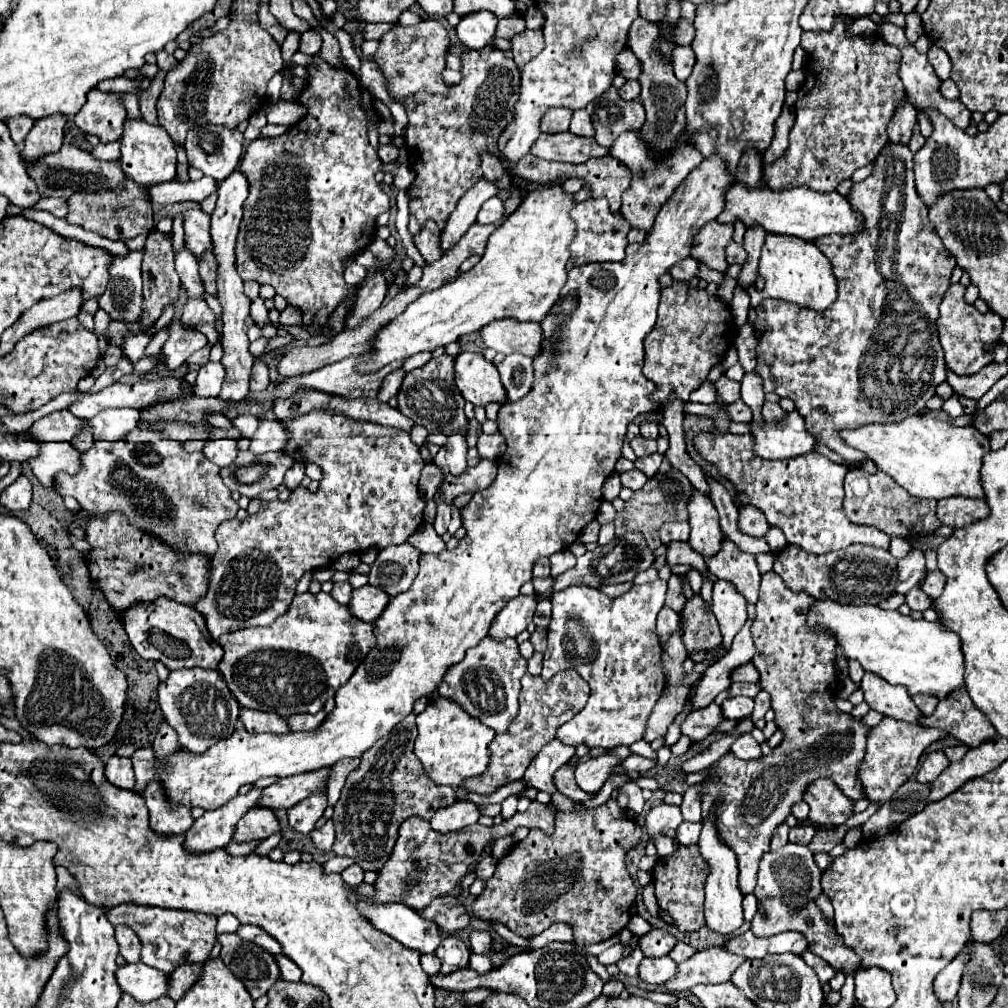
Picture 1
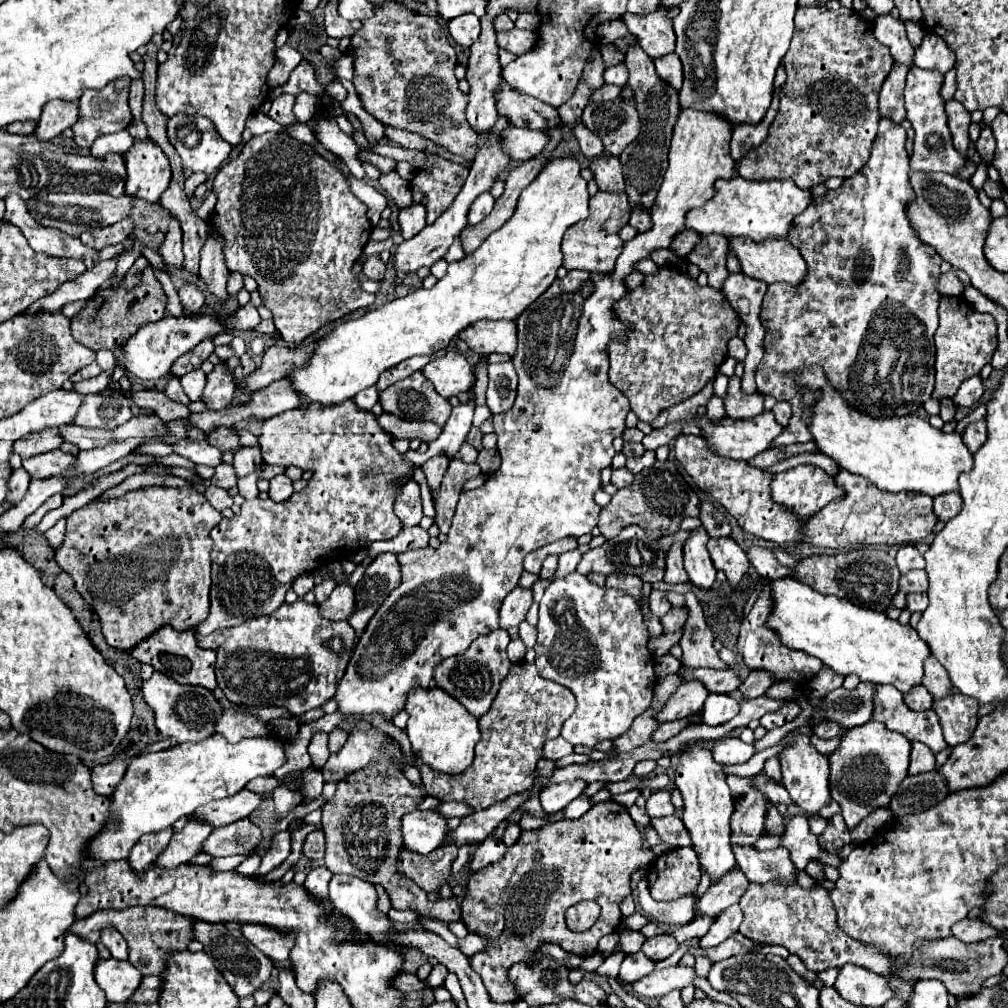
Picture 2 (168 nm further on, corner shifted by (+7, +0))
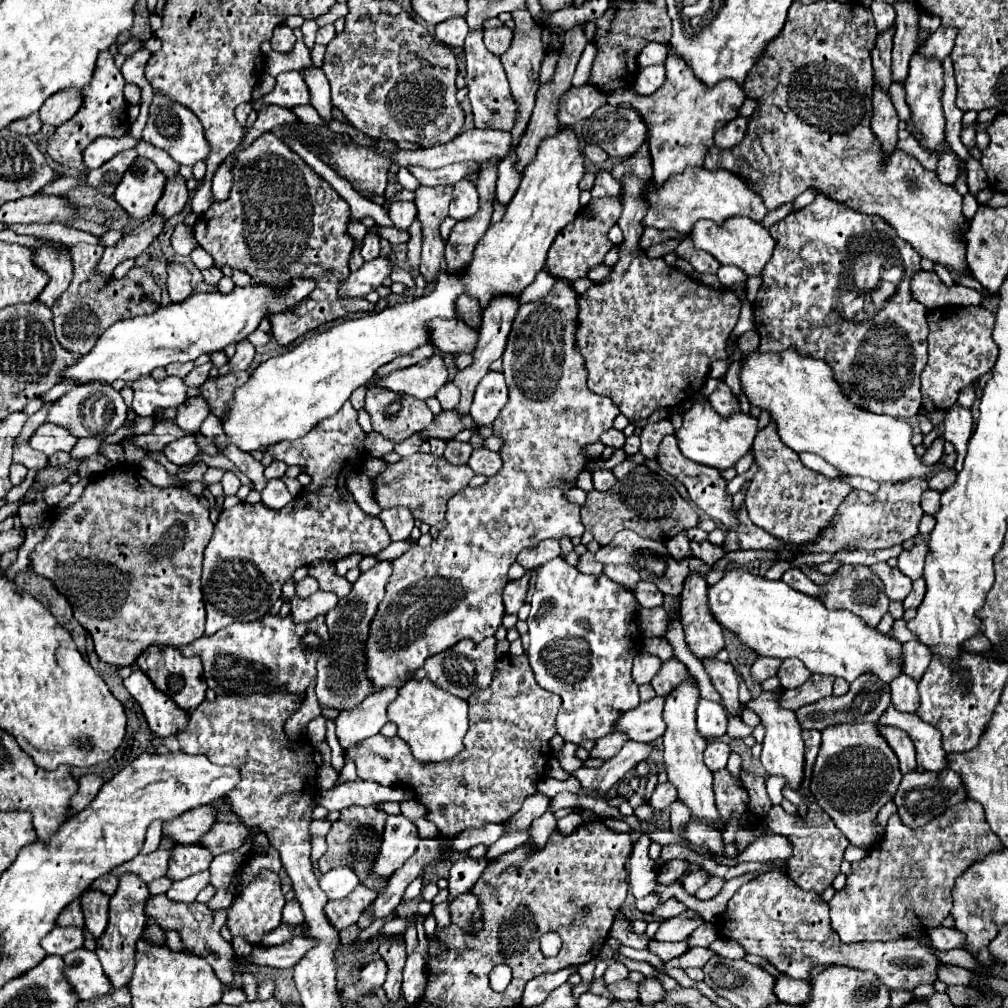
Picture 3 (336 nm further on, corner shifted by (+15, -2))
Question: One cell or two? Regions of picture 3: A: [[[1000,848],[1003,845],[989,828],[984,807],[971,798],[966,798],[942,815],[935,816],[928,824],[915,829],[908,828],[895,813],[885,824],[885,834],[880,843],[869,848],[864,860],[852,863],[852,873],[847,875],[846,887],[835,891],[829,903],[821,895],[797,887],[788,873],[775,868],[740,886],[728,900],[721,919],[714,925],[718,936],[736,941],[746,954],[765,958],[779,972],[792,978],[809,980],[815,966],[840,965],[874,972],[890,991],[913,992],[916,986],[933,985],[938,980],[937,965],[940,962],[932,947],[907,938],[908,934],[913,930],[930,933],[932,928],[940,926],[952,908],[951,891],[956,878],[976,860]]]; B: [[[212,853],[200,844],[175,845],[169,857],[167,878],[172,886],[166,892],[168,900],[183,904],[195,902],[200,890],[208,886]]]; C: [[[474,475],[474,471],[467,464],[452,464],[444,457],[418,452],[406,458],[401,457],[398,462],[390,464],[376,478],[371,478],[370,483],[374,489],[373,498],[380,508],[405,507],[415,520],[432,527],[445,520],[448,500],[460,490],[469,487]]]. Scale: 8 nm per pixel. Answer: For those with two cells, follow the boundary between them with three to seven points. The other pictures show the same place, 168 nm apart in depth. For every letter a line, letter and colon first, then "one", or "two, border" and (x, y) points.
A: two, border (829, 903), (831, 927), (845, 943), (906, 937)
B: two, border (207, 870), (199, 871), (173, 883)
C: one

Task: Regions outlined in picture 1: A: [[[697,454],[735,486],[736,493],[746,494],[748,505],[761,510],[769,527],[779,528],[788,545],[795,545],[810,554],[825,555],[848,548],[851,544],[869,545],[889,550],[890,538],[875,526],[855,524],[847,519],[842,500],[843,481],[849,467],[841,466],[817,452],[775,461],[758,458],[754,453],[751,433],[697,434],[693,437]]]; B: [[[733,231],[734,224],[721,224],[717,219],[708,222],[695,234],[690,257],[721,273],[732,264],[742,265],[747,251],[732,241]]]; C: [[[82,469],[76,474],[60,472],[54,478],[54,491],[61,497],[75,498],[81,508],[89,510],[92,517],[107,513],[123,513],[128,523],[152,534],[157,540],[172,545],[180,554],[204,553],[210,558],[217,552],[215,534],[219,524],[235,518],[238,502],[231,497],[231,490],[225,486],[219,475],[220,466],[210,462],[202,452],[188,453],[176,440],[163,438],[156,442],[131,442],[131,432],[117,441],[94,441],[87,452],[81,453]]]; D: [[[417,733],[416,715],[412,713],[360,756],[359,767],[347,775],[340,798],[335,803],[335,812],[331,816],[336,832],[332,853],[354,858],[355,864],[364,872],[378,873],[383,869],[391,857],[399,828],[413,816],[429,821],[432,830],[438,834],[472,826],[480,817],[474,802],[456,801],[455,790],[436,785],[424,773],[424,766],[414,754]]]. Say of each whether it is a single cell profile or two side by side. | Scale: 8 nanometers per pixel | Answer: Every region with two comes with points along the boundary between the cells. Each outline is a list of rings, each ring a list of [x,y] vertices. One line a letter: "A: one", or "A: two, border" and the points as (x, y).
A: one
B: two, border (731, 241), (724, 248), (727, 266)
C: one
D: two, border (455, 801), (440, 808), (427, 820)

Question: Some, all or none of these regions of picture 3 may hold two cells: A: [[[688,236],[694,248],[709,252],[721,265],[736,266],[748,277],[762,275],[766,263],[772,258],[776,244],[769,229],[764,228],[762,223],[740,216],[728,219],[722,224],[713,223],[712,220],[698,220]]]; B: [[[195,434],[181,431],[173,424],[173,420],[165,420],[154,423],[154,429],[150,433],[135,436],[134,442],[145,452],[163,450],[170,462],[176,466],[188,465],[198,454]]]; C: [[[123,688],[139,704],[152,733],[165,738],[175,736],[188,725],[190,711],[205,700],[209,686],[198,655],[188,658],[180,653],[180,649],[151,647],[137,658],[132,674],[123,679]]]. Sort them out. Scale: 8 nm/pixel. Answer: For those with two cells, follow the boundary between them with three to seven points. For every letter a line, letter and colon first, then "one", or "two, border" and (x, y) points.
A: one
B: two, border (189, 434), (174, 439), (162, 449)
C: two, border (136, 666), (158, 690), (188, 713)

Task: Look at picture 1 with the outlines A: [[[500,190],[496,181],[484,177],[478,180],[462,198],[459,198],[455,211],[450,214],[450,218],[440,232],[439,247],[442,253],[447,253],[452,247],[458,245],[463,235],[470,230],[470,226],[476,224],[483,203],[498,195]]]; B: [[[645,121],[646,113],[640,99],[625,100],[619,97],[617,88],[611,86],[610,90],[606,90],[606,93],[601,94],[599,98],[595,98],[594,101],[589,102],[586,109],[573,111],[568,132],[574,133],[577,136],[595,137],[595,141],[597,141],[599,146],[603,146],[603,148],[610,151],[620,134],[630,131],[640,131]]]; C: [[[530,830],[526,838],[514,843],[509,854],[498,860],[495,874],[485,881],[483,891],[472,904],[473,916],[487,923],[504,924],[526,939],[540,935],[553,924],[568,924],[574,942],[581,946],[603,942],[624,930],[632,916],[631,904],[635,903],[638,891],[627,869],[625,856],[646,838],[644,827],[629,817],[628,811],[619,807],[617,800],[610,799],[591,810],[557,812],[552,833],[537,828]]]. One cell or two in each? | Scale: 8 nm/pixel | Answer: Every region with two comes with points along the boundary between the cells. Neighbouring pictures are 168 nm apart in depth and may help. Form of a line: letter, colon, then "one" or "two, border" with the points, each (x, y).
A: one
B: two, border (586, 108), (590, 122), (595, 136)
C: one

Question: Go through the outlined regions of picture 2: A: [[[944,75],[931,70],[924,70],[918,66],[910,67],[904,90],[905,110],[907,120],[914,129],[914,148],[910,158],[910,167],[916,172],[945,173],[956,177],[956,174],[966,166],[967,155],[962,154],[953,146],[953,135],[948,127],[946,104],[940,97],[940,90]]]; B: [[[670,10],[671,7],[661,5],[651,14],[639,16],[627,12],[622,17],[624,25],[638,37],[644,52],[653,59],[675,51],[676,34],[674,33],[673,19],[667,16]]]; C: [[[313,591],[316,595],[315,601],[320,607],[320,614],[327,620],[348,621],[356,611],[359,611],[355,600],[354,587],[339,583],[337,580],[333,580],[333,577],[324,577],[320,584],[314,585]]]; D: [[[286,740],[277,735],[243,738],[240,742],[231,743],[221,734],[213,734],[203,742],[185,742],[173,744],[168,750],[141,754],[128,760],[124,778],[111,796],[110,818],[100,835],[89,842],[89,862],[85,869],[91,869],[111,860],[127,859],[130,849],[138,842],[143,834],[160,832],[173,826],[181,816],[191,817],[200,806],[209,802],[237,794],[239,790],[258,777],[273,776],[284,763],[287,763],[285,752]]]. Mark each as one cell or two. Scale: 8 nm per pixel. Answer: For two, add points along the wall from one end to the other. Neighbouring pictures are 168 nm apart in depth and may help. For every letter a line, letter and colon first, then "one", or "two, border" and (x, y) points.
A: one
B: one
C: two, border (338, 582), (327, 600), (319, 605)
D: one

